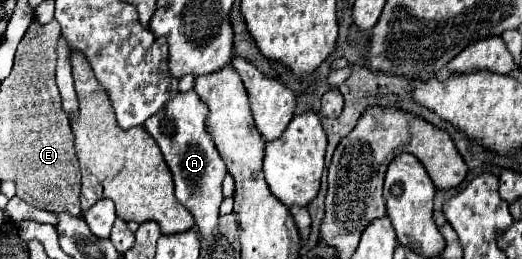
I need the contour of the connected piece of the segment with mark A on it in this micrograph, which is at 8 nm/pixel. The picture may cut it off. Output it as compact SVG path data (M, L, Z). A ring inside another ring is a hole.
M187 91L187 93L177 93L175 99L169 99L163 105L163 111L147 119L145 131L161 147L161 153L173 173L177 201L195 215L199 233L203 237L209 237L219 233L217 219L219 219L219 205L223 201L221 181L227 175L227 169L223 159L215 151L211 135L205 129L205 119L207 119L207 107L199 103L195 91Z

